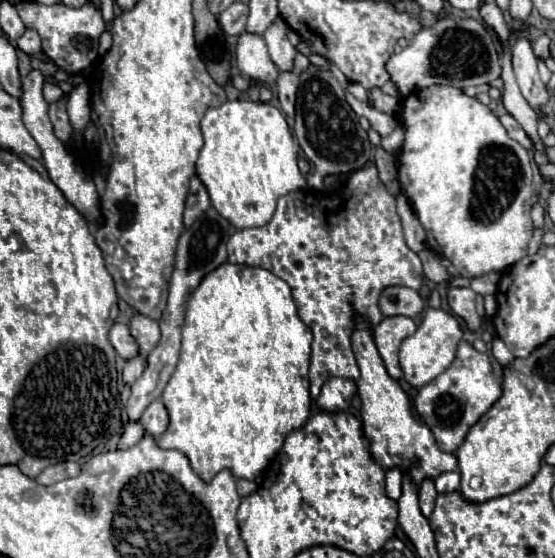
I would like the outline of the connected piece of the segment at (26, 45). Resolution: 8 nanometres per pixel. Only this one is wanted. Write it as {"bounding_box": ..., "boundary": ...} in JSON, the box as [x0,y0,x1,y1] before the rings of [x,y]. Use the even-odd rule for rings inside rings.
{"bounding_box":[16,29,42,55],"boundary":[[[28,29],[28,31],[18,39],[16,45],[18,45],[20,51],[24,51],[24,53],[28,53],[28,55],[38,53],[38,51],[42,49],[42,41],[40,41],[40,37],[38,37],[38,33],[36,33],[34,29]]]}

